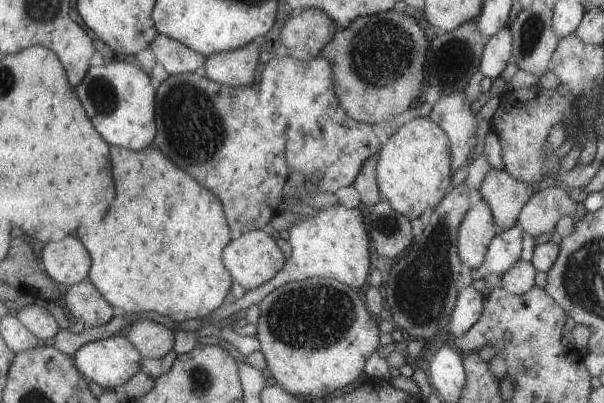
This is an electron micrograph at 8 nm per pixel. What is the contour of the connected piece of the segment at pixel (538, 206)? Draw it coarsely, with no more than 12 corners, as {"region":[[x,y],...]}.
{"region":[[563,188],[537,190],[516,222],[534,239],[551,234],[562,216],[586,211]]}

